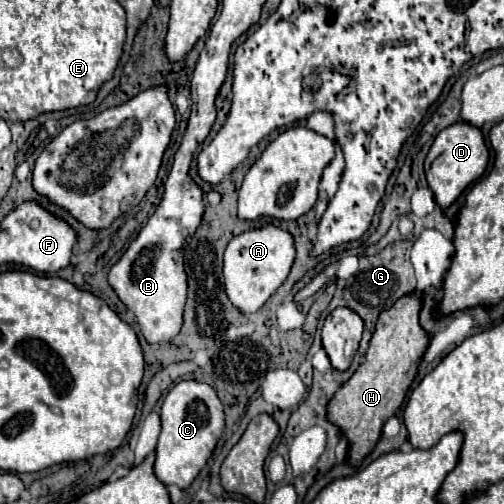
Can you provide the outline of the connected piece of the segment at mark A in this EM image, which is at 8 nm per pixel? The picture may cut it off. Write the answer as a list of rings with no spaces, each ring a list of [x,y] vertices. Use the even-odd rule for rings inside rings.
[[[272,223],[236,235],[228,243],[224,253],[224,279],[226,279],[228,299],[232,299],[232,305],[248,313],[258,311],[288,277],[294,255],[296,255],[294,237]]]

